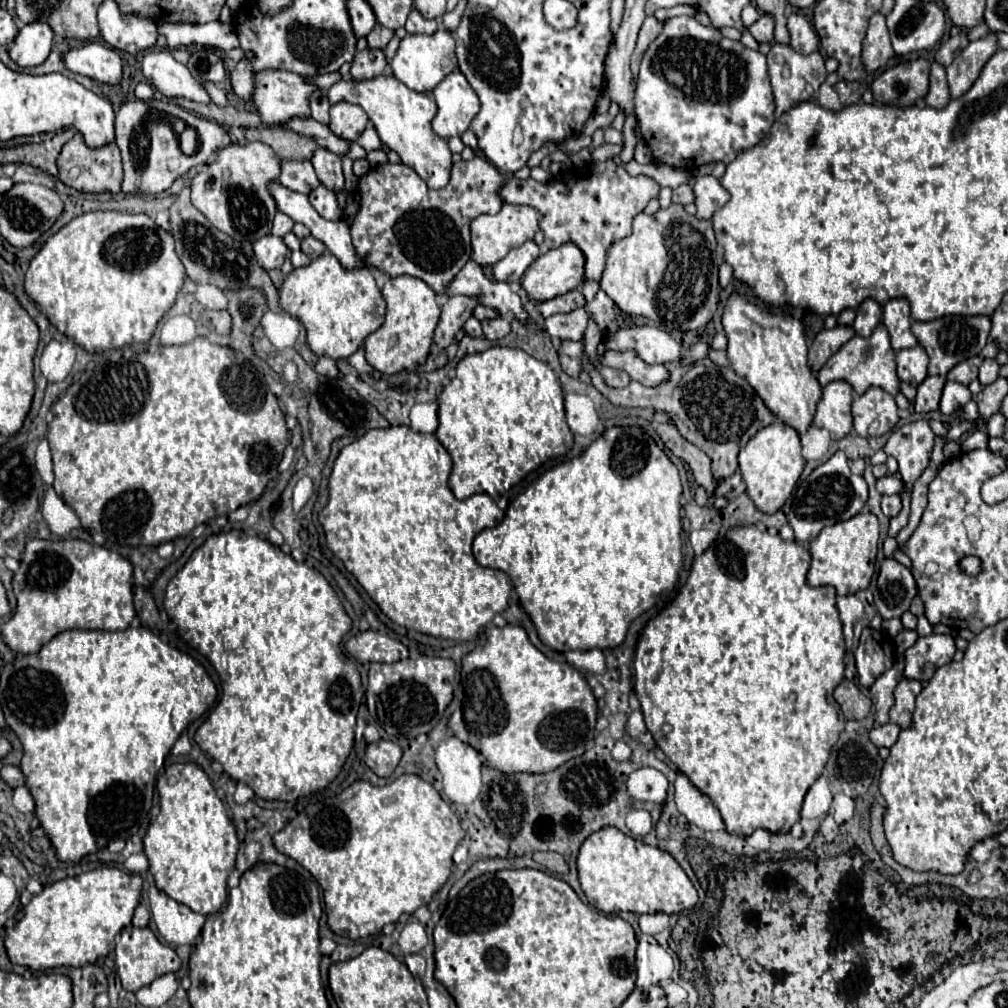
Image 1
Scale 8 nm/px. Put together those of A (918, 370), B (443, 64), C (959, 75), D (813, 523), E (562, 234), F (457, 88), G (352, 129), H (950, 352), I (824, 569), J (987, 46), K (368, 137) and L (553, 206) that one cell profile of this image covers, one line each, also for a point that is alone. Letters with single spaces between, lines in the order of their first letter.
A
B
C J
D
E L
F
G
H
I
K

